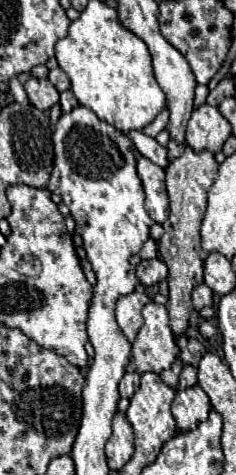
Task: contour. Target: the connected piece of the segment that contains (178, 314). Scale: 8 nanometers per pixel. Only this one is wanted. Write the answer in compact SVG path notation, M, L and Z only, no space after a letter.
M185 148L185 152L173 160L165 172L167 172L167 192L169 192L169 217L167 222L162 224L165 232L157 242L159 246L159 256L169 268L169 302L167 302L167 312L171 320L171 330L175 336L183 334L189 326L189 318L193 312L191 306L191 292L197 284L203 282L203 264L199 256L199 228L201 220L207 208L207 192L213 186L217 178L217 160L209 150L195 152L193 148Z

